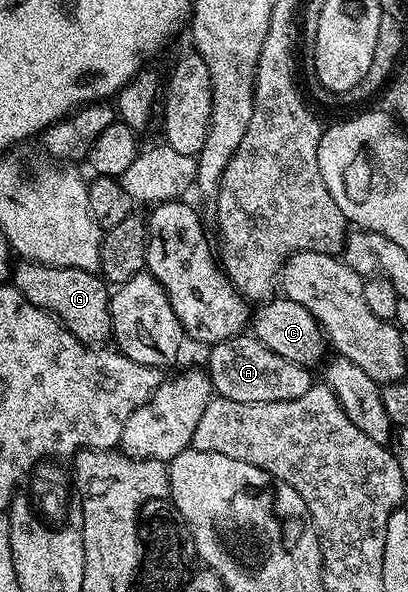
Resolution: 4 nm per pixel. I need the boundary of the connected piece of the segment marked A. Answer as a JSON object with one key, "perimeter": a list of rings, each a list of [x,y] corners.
{"perimeter":[[[240,335],[210,346],[205,372],[211,378],[212,390],[237,403],[281,403],[301,399],[313,384],[312,370],[289,359],[281,359],[277,351],[269,351],[254,335]]]}

